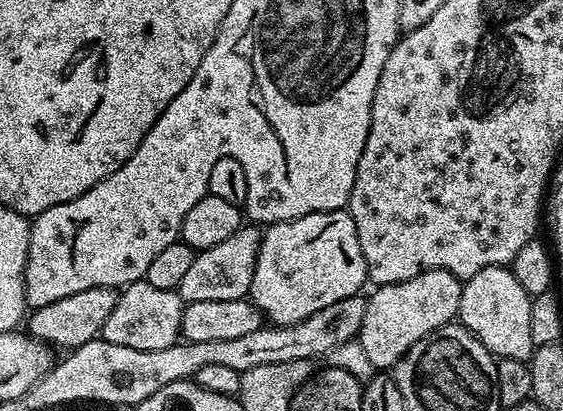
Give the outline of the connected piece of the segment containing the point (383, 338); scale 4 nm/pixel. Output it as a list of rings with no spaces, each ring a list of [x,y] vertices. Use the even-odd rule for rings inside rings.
[[[426,269],[414,275],[414,279],[373,288],[372,297],[367,298],[366,315],[362,319],[358,338],[373,370],[391,370],[404,358],[404,353],[418,343],[418,339],[455,322],[460,312],[463,290],[461,278],[441,269]]]

